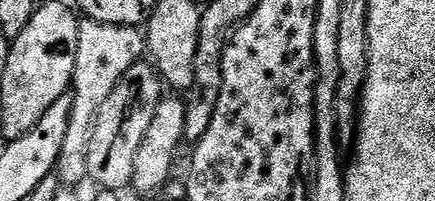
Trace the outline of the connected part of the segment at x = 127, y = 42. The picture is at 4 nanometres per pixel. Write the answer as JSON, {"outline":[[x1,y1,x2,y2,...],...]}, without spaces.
{"outline":[[87,17,80,19,78,29,78,57,74,61,74,77,70,94,72,112,66,137,62,141,60,160,56,162,55,175,61,184,85,182,88,179,88,150,90,137,96,127,96,118,110,93,122,81,124,74,141,62,146,55,146,35,140,27,123,27,99,23]]}

